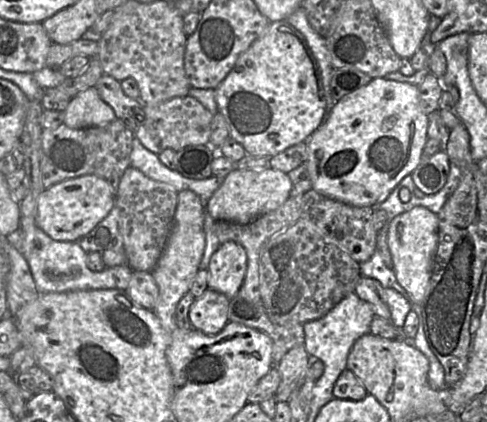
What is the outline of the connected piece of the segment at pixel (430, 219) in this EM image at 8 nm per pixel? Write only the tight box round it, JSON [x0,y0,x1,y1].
[388,206,438,305]

